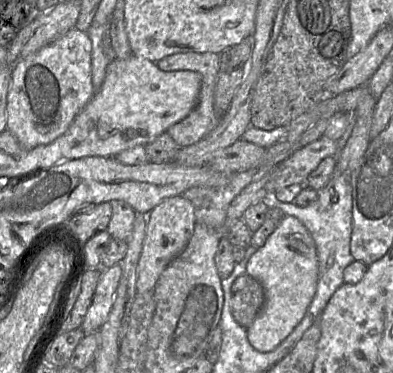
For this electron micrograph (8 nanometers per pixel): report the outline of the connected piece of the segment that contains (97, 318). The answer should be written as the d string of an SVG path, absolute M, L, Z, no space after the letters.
M115 264L102 270L92 302L81 325L85 334L98 332L107 321L114 303L121 273L121 264Z

